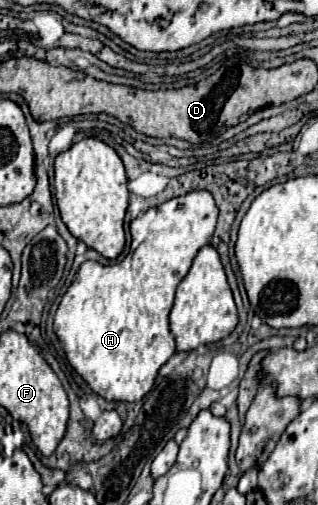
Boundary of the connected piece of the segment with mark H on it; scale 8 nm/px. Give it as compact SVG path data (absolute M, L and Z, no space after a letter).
M192 191L148 209L130 223L132 245L124 261L100 265L86 261L78 279L64 293L54 333L70 365L90 389L106 401L142 401L158 369L176 353L168 315L178 283L186 277L196 253L216 229L218 209L210 191Z

